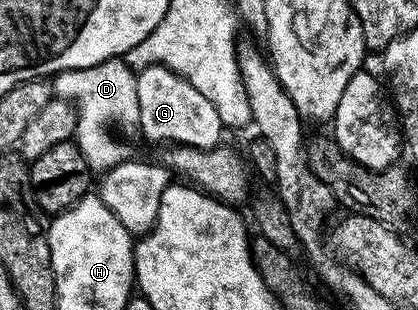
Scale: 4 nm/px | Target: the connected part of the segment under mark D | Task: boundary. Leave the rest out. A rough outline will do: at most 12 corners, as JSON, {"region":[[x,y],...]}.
{"region":[[112,57],[59,74],[80,103],[74,140],[93,171],[128,149],[108,125],[140,124],[136,73]]}

